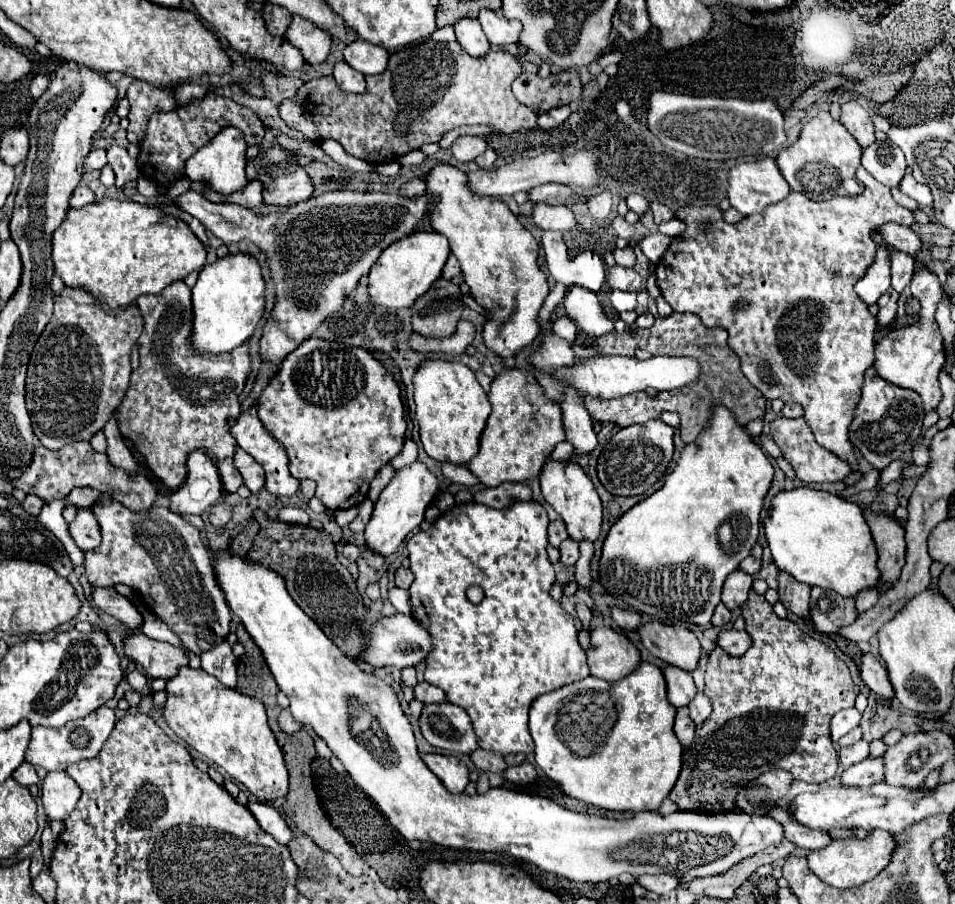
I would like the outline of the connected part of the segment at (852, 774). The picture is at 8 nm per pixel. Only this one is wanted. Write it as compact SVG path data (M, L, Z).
M883 757L865 759L841 773L841 785L849 787L869 787L881 781L883 781Z

